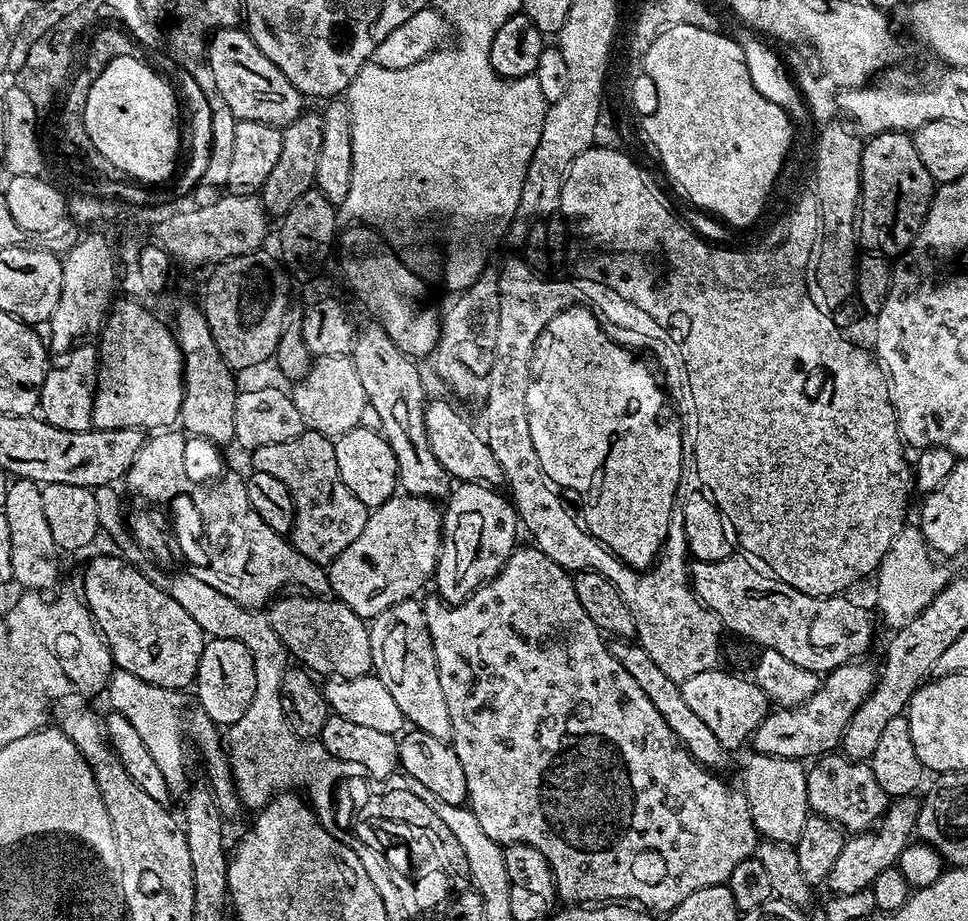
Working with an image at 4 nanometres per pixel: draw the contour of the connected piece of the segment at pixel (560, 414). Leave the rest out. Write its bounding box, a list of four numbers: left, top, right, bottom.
[526,304,677,480]

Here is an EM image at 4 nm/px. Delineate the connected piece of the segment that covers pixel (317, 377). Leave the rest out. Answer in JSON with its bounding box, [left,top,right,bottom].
[290,355,369,438]

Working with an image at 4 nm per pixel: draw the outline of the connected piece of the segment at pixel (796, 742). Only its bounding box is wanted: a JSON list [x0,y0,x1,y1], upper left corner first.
[751,662,877,762]

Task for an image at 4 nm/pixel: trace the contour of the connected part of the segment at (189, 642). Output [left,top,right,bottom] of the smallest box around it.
[82,555,206,691]

